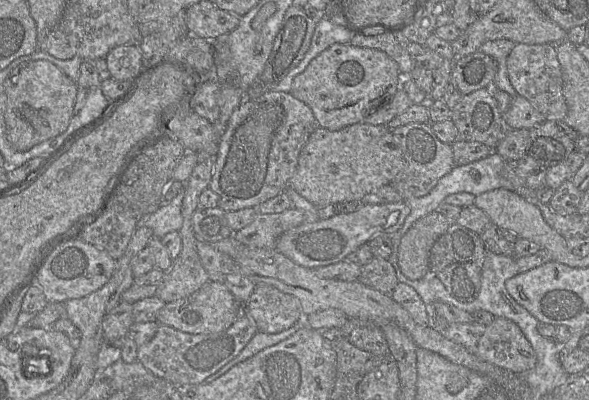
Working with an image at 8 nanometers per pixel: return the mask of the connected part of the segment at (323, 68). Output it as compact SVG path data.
M333 44L293 79L290 93L312 110L319 127L339 131L363 123L367 115L391 100L403 77L398 64L383 51Z

